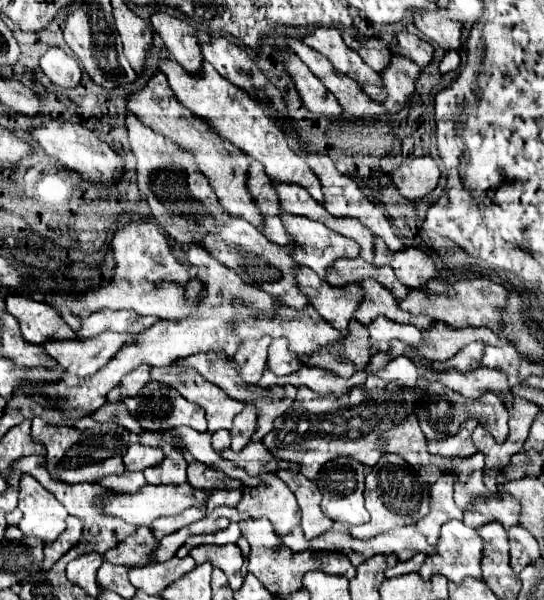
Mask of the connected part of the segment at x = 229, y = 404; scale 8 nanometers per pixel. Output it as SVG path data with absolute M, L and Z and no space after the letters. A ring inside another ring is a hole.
M174 365L152 367L150 379L174 387L188 401L204 407L210 433L218 429L232 429L236 413L240 413L246 405L242 401L228 397L220 387L200 377L194 369L180 369Z

